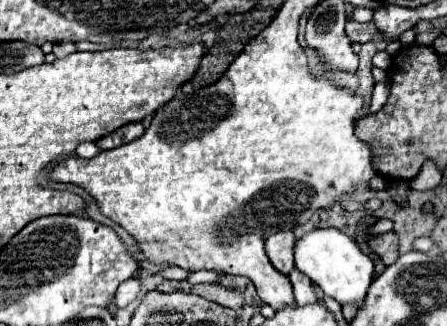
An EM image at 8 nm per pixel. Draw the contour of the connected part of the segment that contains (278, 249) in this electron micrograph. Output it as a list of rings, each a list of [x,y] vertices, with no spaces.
[[[293,231],[275,233],[265,241],[267,257],[271,259],[273,267],[277,271],[281,271],[283,275],[289,275],[295,269],[295,265],[293,265],[293,245],[295,245]]]

